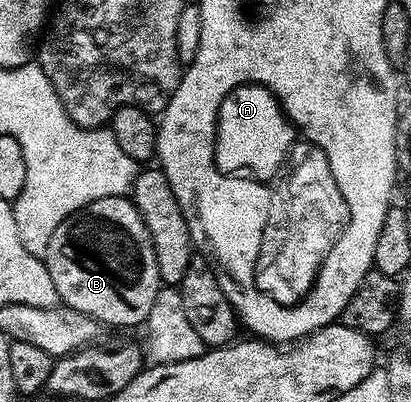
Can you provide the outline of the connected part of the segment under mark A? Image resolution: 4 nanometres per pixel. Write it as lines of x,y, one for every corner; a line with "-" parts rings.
243,78
240,86
228,86
224,94
220,94
220,102
216,102
216,114
212,114
212,158
214,168
220,174
230,174
242,178
251,178
267,183
280,170
280,165
289,157
288,149
292,141
298,138
298,131
284,113
284,98
276,94
276,90
268,88
268,82
260,82
260,78

